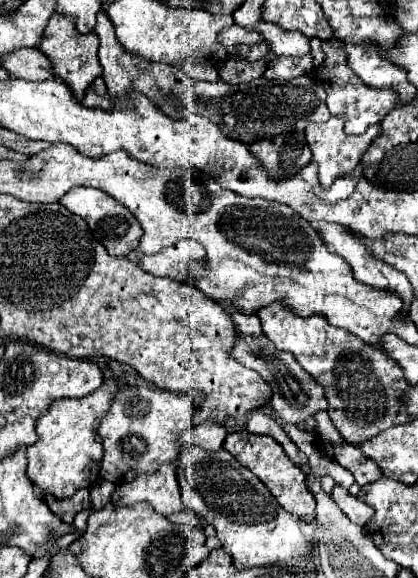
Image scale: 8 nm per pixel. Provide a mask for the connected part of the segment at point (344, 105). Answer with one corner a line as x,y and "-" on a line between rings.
323,41
321,45
325,59
323,63
313,71
315,79
313,83
323,87
327,91
327,107
331,111
331,115
339,115
345,119
345,131
347,135
361,135
363,131
367,131
369,125
379,123
389,111
393,111
399,103
399,95
395,95
395,91
391,89
369,89
365,83
361,83
361,79
347,67
347,53
341,47
341,41

